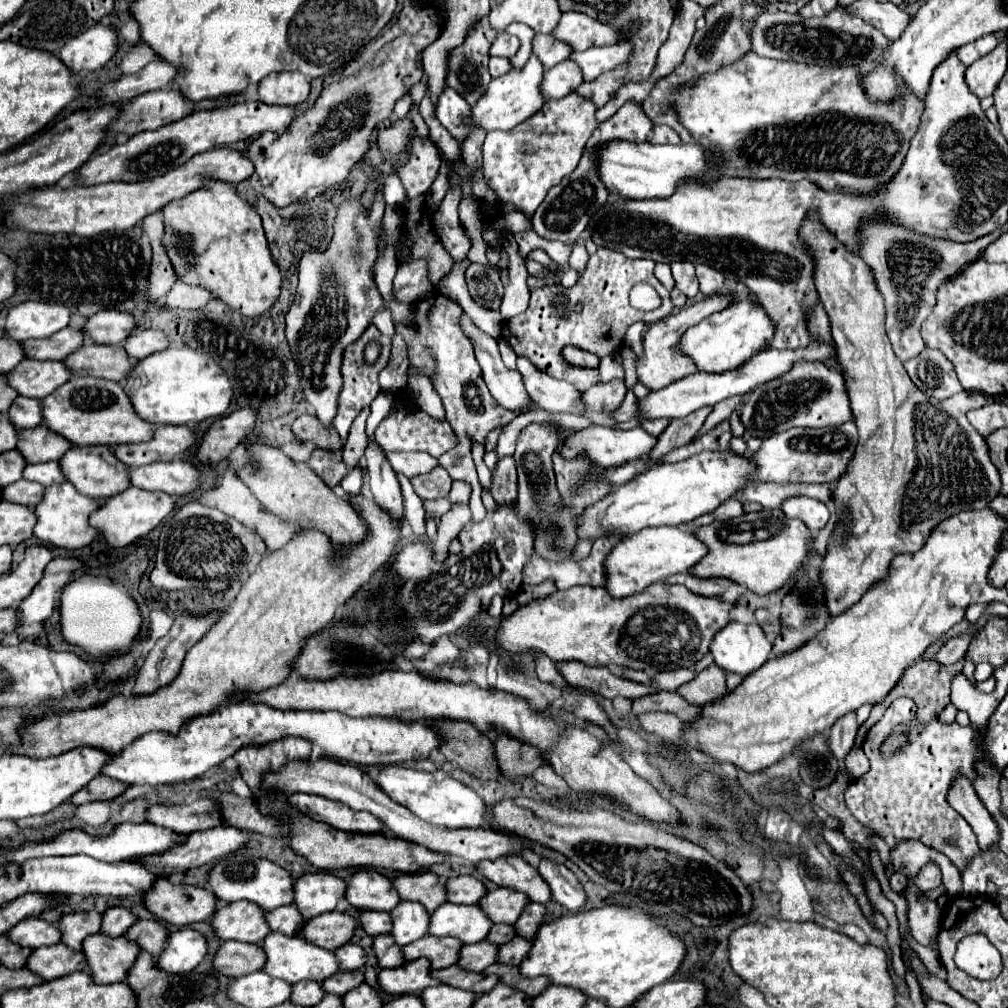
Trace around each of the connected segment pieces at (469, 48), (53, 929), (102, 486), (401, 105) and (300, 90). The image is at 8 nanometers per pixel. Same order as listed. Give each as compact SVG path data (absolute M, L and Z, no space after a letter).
M474 24L466 40L452 48L448 52L448 74L446 74L446 84L460 92L468 104L474 104L478 96L486 90L486 84L490 84L490 74L488 74L488 48L490 42L486 40L482 32L482 24Z
M26 918L26 920L22 920L22 924L16 924L8 932L8 938L22 946L26 946L26 944L50 946L58 944L62 934L60 934L58 926L54 926L42 918Z
M74 446L66 452L60 464L62 464L62 472L66 472L66 478L78 488L78 492L96 500L108 500L110 496L116 496L132 486L130 468L122 464L114 456L114 448L108 446L86 446L86 448Z
M410 94L402 96L402 98L396 102L396 106L394 106L394 112L392 112L390 122L394 123L396 119L406 118L410 106L412 106L412 98L410 98Z
M278 72L258 84L258 96L264 104L298 106L310 94L310 82L300 72Z

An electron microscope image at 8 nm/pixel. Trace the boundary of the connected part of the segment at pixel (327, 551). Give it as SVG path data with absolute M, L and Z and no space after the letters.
M348 494L348 500L368 526L368 536L360 544L334 550L324 532L316 528L298 530L282 550L264 554L256 572L242 584L226 612L206 636L188 650L182 670L172 684L150 696L126 698L116 694L98 708L64 712L62 716L48 714L40 720L30 720L20 728L20 744L8 748L8 754L48 758L84 744L96 744L94 748L114 754L126 748L126 744L132 744L142 732L178 732L182 720L212 712L238 692L260 692L282 684L290 676L304 642L334 620L338 606L390 560L400 542L402 524L392 520L374 500L364 494Z

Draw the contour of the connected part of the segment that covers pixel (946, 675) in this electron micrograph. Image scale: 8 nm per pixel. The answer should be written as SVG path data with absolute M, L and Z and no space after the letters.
M918 660L918 662L914 662L914 664L904 672L904 676L900 678L900 682L892 688L892 692L886 696L886 700L880 700L878 704L874 704L874 708L872 708L872 712L870 712L870 718L868 718L868 720L860 726L860 730L858 730L856 744L862 742L864 732L868 732L868 730L882 718L884 710L886 710L886 708L892 704L892 700L896 700L898 696L908 696L908 698L912 698L912 700L916 702L916 706L918 706L918 720L930 722L934 716L938 716L938 714L942 712L942 708L950 702L950 682L952 682L954 674L962 670L962 660L960 660L958 664L954 664L954 666L950 666L950 670L952 670L952 672L946 672L946 666L936 664L936 660Z

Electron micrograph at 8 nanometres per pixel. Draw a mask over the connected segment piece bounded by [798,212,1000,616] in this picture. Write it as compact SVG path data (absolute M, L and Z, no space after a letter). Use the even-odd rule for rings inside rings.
M810 212L810 214L806 216L806 220L802 222L802 226L800 226L800 230L798 230L798 238L800 238L800 242L804 244L804 248L806 248L806 252L810 254L810 258L814 260L814 284L816 284L816 290L818 290L818 294L820 294L820 300L822 300L828 316L830 316L832 336L834 336L834 342L836 342L836 346L838 346L838 362L840 362L840 366L842 366L844 372L846 372L850 406L852 406L852 414L854 414L854 420L856 420L856 426L858 426L858 436L860 436L860 438L858 438L858 444L856 444L856 450L854 450L854 456L850 458L850 462L848 462L848 466L846 466L846 472L840 476L840 480L838 480L838 484L836 484L836 490L834 490L834 492L836 492L836 494L834 494L836 506L840 506L840 512L842 512L842 508L848 508L848 510L852 512L852 520L846 522L846 524L840 524L840 526L836 528L836 532L830 536L828 554L826 554L826 558L824 558L822 564L820 564L822 584L824 584L824 588L826 588L826 604L828 604L828 608L830 608L830 614L836 616L836 614L844 612L846 608L850 608L852 604L856 604L856 602L862 598L862 594L864 594L874 582L882 580L882 578L888 574L888 566L890 566L890 562L894 560L894 556L904 554L904 552L916 552L916 550L920 550L922 544L926 542L926 538L930 536L930 530L932 530L940 520L944 520L944 518L960 512L960 510L964 508L964 504L966 504L966 510L986 508L988 502L998 496L1000 476L998 476L998 470L994 468L994 464L990 462L986 440L982 440L982 436L978 436L978 432L974 432L974 428L970 428L970 422L966 420L966 412L968 412L968 410L988 404L986 396L982 396L980 392L966 392L966 390L964 390L964 392L960 392L958 396L952 396L952 398L948 398L948 400L938 402L938 400L930 400L924 392L920 392L920 390L914 386L914 382L910 380L910 376L908 376L908 372L904 370L902 362L900 362L900 360L894 356L894 352L892 352L890 340L888 340L886 330L884 330L884 298L882 298L882 294L880 294L880 290L878 290L878 286L876 286L874 274L870 272L872 268L870 268L856 252L848 250L842 242L838 242L836 236L820 222L820 216L818 216L816 212ZM846 526L852 530L850 540L840 536L840 530L844 530Z

